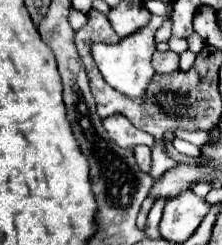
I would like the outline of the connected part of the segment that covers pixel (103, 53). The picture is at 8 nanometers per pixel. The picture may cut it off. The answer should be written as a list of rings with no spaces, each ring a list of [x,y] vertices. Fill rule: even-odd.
[[[151,16],[147,28],[141,28],[139,32],[133,32],[131,36],[123,38],[119,44],[103,44],[95,42],[91,46],[91,58],[95,60],[99,72],[103,74],[105,82],[115,88],[117,92],[123,92],[129,98],[143,98],[149,80],[153,78],[155,70],[151,66],[151,56],[155,52],[155,30],[165,22],[163,16]]]

